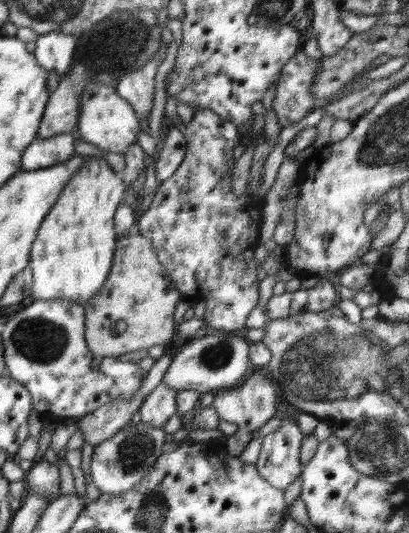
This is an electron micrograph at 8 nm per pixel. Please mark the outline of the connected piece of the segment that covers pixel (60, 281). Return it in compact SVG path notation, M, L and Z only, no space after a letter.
M105 158L86 159L61 190L32 244L28 264L33 269L31 301L69 299L84 305L103 287L111 270L115 243L119 240L114 231L114 215L129 186L120 173L113 172Z

